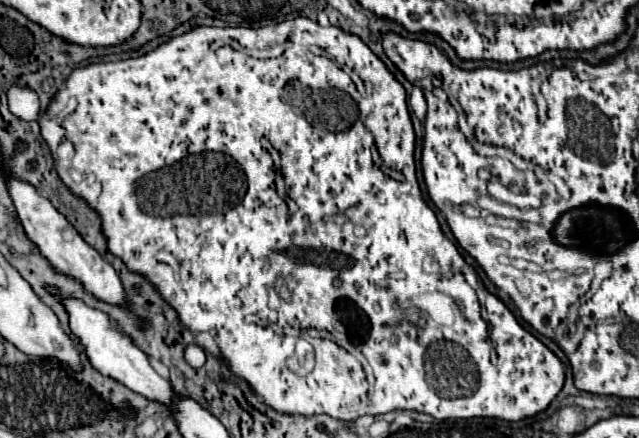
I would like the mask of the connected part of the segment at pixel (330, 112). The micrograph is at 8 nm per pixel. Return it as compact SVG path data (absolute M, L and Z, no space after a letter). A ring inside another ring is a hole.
M296 17L296 19L286 19L286 21L282 21L282 23L278 23L278 25L270 25L270 27L258 27L258 29L252 29L252 27L206 27L206 25L202 25L202 27L194 27L194 29L190 29L190 31L188 31L188 33L182 33L182 35L178 35L178 37L172 37L172 39L168 39L168 41L166 41L166 43L160 43L160 45L158 45L158 47L156 47L156 49L154 49L154 51L150 51L150 53L144 53L144 55L140 55L140 57L134 57L134 59L132 59L132 57L130 57L130 59L122 59L122 61L114 61L114 63L90 63L90 65L86 65L86 67L76 67L76 69L74 69L74 71L72 71L72 73L70 73L70 77L68 77L68 79L66 79L66 85L62 85L62 87L60 87L60 89L58 89L58 91L56 91L56 95L54 95L54 97L52 97L52 101L50 101L50 105L48 105L48 109L46 109L46 113L44 113L44 115L42 115L42 117L40 117L40 133L42 133L42 139L44 139L44 141L46 141L46 143L48 143L48 147L50 147L50 153L52 153L52 157L54 157L54 169L56 169L56 173L58 173L58 177L62 177L62 181L64 181L64 185L66 185L66 187L68 187L68 189L70 189L70 191L72 191L72 193L74 193L74 195L76 195L76 197L82 197L82 199L84 199L84 201L86 201L86 203L88 203L88 207L90 207L90 209L94 209L94 211L96 211L96 213L98 213L98 215L100 215L100 219L102 219L102 233L104 233L104 237L106 237L106 245L108 245L108 251L110 251L110 253L112 253L112 255L116 255L116 257L120 257L120 259L122 259L122 261L124 261L124 263L126 263L126 267L128 267L128 269L130 269L130 271L132 271L132 273L140 273L140 275L144 275L144 277L146 277L146 279L148 279L148 281L150 281L150 283L152 283L152 285L154 285L154 287L156 287L156 291L158 291L158 293L160 293L160 297L162 297L162 299L164 299L164 301L166 301L166 303L168 303L168 305L172 305L172 307L174 307L174 311L176 311L176 313L178 313L178 319L180 319L180 323L182 323L182 325L184 325L184 327L188 327L188 329L190 329L190 331L192 331L192 333L198 333L198 331L208 331L208 333L210 333L210 335L212 335L212 337L214 337L214 341L216 341L216 345L218 345L218 349L220 349L220 359L222 359L222 361L224 361L224 363L226 363L226 365L228 365L228 369L230 369L230 371L232 371L232 373L234 373L234 375L236 375L236 377L240 377L240 379L244 379L244 381L246 381L246 383L248 383L248 385L250 385L250 387L252 387L252 391L254 391L254 393L256 393L256 395L260 395L260 397L262 397L262 399L264 399L264 403L266 403L266 405L268 405L268 407L272 407L272 409L276 409L276 411L278 411L278 413L286 413L286 415L302 415L302 417L312 417L312 415L320 415L320 413L324 413L324 415L330 415L330 417L334 417L334 419L340 419L340 421L356 421L356 419L358 419L358 417L362 417L362 415L382 415L382 413L388 413L388 411L394 411L394 409L404 409L404 411L418 411L418 413L428 413L428 415L432 415L432 417L434 417L434 419L472 419L472 417L494 417L494 419L502 419L502 421L522 421L522 419L526 419L526 417L534 417L534 415L536 415L536 413L540 413L540 411L544 411L544 409L546 409L546 407L548 407L548 405L550 405L550 403L552 403L552 399L554 399L554 397L556 397L556 395L558 395L558 393L560 393L560 389L562 389L562 385L564 385L564 365L562 365L562 361L560 361L560 359L558 359L558 357L556 357L556 355L554 355L554 353L552 353L552 351L550 351L550 349L548 349L548 347L546 347L546 345L544 345L544 343L542 343L542 341L540 341L540 339L536 339L536 337L534 337L534 335L532 335L532 333L528 333L528 331L526 331L526 329L524 329L524 327L522 327L522 325L520 325L520 323L518 323L518 321L516 321L516 317L514 317L514 315L512 315L512 313L510 313L510 309L508 309L508 307L506 307L506 305L504 305L504 303L502 303L502 301L500 301L500 299L498 299L498 297L494 297L494 295L492 295L492 293L488 293L488 299L486 299L486 311L488 311L488 323L486 323L486 321L484 321L484 317L482 317L482 313L480 313L480 301L478 301L478 295L476 295L476 289L474 289L474 287L472 287L472 285L470 285L470 283L468 283L468 281L466 281L466 273L468 273L468 269L470 269L470 267L468 267L468 263L464 263L464 259L462 259L462 255L460 255L460 253L458 253L458 249L456 249L456 245L454 245L454 243L452 243L452 241L448 241L448 239L446 239L446 235L444 235L444 233L442 233L442 229L440 229L440 225L438 225L438 219L436 219L436 215L434 215L434 211L432 211L432 209L430 209L430 207L428 207L428 205L426 205L426 203L424 203L424 199L422 199L422 193L420 193L420 187L418 187L418 181L416 181L416 167L414 167L414 129L412 129L412 121L410 121L410 113L408 113L408 105L406 105L406 91L404 91L404 87L402 87L402 85L400 85L400 81L398 81L398 79L396 79L396 77L394 77L394 75L392 75L392 73L390 73L390 71L388 71L388 67L386 67L386 65L384 65L384 63L382 63L382 61L380 61L380 59L378 59L378 57L376 57L376 55L374 55L374 53L372 53L372 51L370 51L370 47L368 47L368 45L366 45L366 43L364 43L364 41L362 41L362 39L360 39L360 37L358 37L358 35L352 35L352 33L346 33L346 31L344 31L344 29L340 29L340 27L336 27L336 25L328 25L328 27L322 27L322 25L318 25L318 23L316 23L316 21L312 21L312 19L308 19L308 17ZM310 45L320 45L320 47L322 47L322 49L326 49L326 53L328 53L328 55L330 55L330 57L322 57L322 55L314 55L314 53L312 53L312 51L308 51L308 47L310 47ZM334 59L336 59L336 61L340 61L340 63L344 63L344 65L348 65L348 67L350 67L350 71L352 71L352 73L354 73L354 75L358 75L358 79L352 79L352 77L350 77L350 75L348 75L348 73L344 73L344 71L342 71L342 69L340 69L340 67L338 67L338 65L336 65L336 63L334 63ZM72 97L74 97L74 99L76 99L76 109L74 109L74 111L72 111L72 113L68 113L68 115L66 115L66 117L64 117L64 107L66 107L66 105L68 105L68 101L70 101L70 99L72 99ZM264 139L266 139L266 141L268 141L268 143L270 143L270 145L272 145L272 147L274 147L274 149L276 149L276 151L278 151L278 153L280 153L280 157L282 157L282 173L284 173L284 181L286 181L286 185L288 185L288 189L290 189L290 191L292 191L292 197L294 197L294 201L296 201L296 203L298 203L298 211L296 211L296 213L290 213L290 211L288 211L288 207L286 207L286 203L284 203L284 201L282 201L282 199L280 199L280 195L278 195L278 191L276 191L276 183L274 183L274 179L276 179L276 171L274 171L274 161L272 161L272 155L270 155L270 151L268 151L268 149L264 149L264 147L262 147L262 143L264 143ZM68 147L74 147L74 157L72 157L72 161L68 161L68 151L62 151L62 149L68 149ZM372 147L376 147L376 151L380 151L380 159L382 159L382 167L384 167L384 169L382 169L382 167L380 167L380 165L376 165L376 161L374 161L374 157L372 157ZM230 159L232 159L232 161L236 161L236 163L238 163L238 165L240 165L240 169L232 169L232 163L230 163ZM324 219L346 219L346 221L344 221L344 223L342 223L342 225L338 225L338 223L336 223L336 221L324 221ZM356 225L362 225L362 227L364 227L364 229L366 229L366 239L342 239L342 227L348 227L348 229L352 229L352 227L356 227ZM292 233L296 233L296 235L300 235L300 243L292 243L292 239L290 239L290 235L292 235ZM320 245L322 245L322 247L324 247L324 249L326 249L326 251L328 251L328 253L344 253L344 255L348 255L348 257L320 257ZM160 249L166 249L166 251L172 251L172 253L174 253L174 257L178 257L178 261L180 261L180 281L176 281L176 279L174 279L174 275L172 275L172 269L170 269L170 267L168 267L168 265L164 265L164 263L158 263L158 261L156 261L156 257L154 257L154 255L156 255L156 253L158 253L158 251L160 251ZM284 255L286 255L286 257L290 257L290 259L292 259L292 263L296 263L296 267L292 267L292 269L294 269L294 275L292 275L292 277L290 277L290 279L292 279L292 283L290 283L290 287L292 287L292 289L290 289L290 291L292 291L292 301L290 301L290 303L282 303L282 307L280 307L280 311L276 311L276 313L274 313L274 311L272 311L272 309L270 309L270 307L268 307L268 291L270 291L270 289L272 289L272 285L276 285L276 283L278 283L278 277L280 277L280 275L282 275L282 273L284 273L284 263L286 263L286 259L284 259ZM426 257L432 257L432 263L434 263L434 269L430 269L430 271L426 271L426 267L424 267L424 261L426 261ZM420 293L422 293L422 300L414 300L414 297L418 297L418 295L420 295ZM296 339L308 339L308 343L310 343L310 345L312 345L312 347L314 347L314 353L316 353L316 367L314 367L314 369L312 369L312 371L310 371L310 373L308 373L308 375L306 375L306 377L300 377L300 375L296 375L296 373L294 373L294 371L290 371L290 369L288 369L288 367L286 367L286 361L288 361L288 357L292 357L292 355L294 355L294 345L296 345ZM442 341L452 341L452 343L458 343L458 345L460 345L460 347L442 347Z

